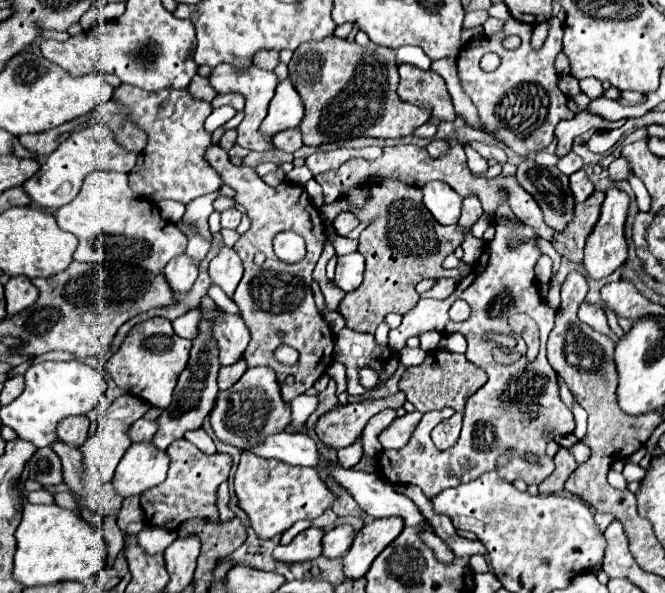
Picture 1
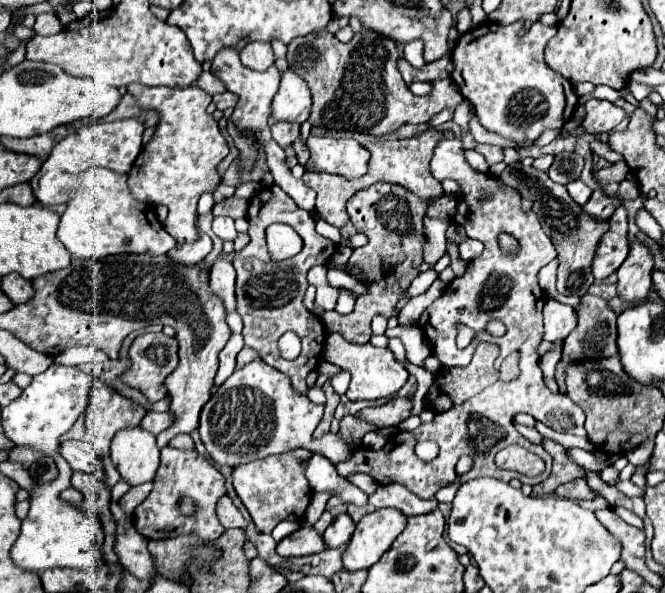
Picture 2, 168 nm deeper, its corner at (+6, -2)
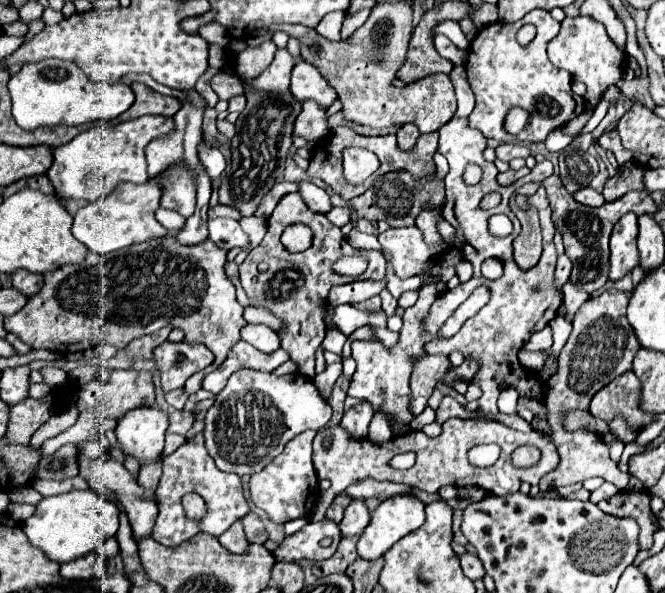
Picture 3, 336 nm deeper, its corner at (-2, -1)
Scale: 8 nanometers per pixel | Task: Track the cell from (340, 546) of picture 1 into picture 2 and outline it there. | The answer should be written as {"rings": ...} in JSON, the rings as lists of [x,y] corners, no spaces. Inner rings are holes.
{"rings":[[[342,513],[330,523],[330,527],[324,531],[322,537],[328,547],[344,547],[350,541],[354,529],[356,529],[356,523],[350,519],[350,515]]]}

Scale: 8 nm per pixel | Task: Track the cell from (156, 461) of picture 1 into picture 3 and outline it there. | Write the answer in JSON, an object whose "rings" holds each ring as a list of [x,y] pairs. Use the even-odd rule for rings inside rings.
{"rings":[[[158,406],[130,410],[116,426],[116,438],[126,456],[132,456],[140,466],[160,460],[164,450],[164,434],[168,416]]]}

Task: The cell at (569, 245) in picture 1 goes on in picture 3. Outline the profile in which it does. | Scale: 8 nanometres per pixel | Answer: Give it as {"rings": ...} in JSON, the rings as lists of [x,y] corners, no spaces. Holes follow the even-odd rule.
{"rings":[[[628,162],[628,164],[626,164],[626,170],[618,172],[614,178],[610,178],[610,180],[604,184],[602,196],[606,198],[606,202],[612,202],[612,200],[618,200],[620,196],[624,196],[624,194],[628,194],[628,192],[644,190],[642,174],[644,174],[644,168],[640,168],[640,166],[634,164],[634,162]]]}

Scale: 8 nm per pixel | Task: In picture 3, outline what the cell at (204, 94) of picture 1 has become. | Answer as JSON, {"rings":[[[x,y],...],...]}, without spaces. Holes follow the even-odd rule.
{"rings":[[[218,70],[210,84],[212,84],[212,90],[218,94],[218,98],[222,98],[222,100],[228,100],[232,96],[244,94],[242,80],[236,74],[226,72],[226,70]]]}

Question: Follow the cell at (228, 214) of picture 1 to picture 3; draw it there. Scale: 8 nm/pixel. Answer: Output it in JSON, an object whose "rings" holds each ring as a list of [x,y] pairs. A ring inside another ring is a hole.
{"rings":[[[232,218],[208,220],[208,230],[210,230],[210,240],[216,242],[220,248],[228,248],[228,250],[242,248],[248,242],[248,236],[240,228],[240,222]]]}

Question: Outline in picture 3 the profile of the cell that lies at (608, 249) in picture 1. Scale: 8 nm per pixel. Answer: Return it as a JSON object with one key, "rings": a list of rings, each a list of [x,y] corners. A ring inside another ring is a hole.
{"rings":[[[626,214],[614,226],[610,236],[610,280],[618,280],[626,276],[632,268],[638,266],[638,224],[636,214]]]}

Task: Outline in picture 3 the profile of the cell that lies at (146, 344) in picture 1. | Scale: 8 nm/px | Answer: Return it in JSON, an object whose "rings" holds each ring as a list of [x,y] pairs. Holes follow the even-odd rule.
{"rings":[[[166,340],[154,348],[154,360],[162,376],[162,390],[170,392],[182,388],[188,376],[212,364],[214,354],[202,344]]]}

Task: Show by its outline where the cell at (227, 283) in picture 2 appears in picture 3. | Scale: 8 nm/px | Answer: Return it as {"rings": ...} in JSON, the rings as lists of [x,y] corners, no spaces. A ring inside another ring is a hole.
{"rings":[[[247,306],[244,308],[244,318],[247,323],[264,324],[274,331],[278,331],[283,327],[283,322],[276,318],[271,312],[263,308]]]}

